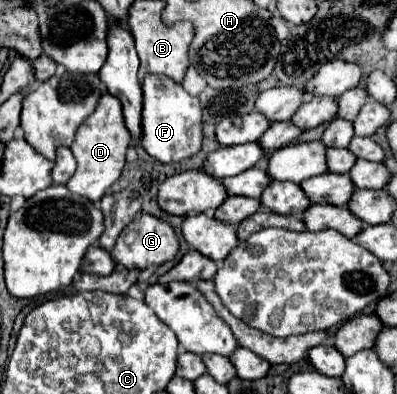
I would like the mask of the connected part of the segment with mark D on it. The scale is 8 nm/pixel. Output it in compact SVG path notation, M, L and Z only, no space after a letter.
M104 93L100 97L96 111L84 121L84 125L78 127L74 145L70 147L78 161L78 169L70 177L66 187L72 193L86 197L88 201L100 201L104 191L120 177L120 173L124 169L124 157L126 157L128 145L130 145L130 133L124 125L120 101L116 97L112 97L110 93Z

